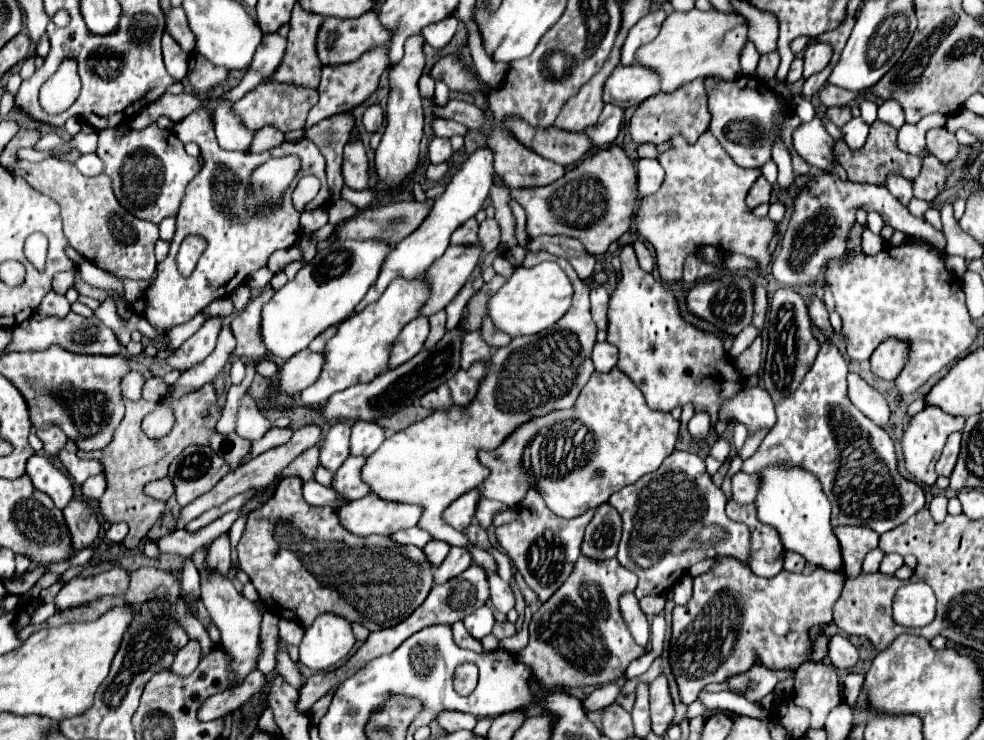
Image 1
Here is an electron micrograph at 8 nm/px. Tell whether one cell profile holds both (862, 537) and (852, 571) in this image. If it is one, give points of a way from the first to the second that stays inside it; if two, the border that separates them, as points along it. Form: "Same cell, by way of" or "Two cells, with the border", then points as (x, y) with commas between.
Same cell, by way of (846, 553)

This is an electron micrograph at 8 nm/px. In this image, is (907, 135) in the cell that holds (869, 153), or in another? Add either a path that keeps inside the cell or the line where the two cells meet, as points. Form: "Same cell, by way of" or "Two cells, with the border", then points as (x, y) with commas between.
Two cells, with the border (898, 129), (899, 131), (897, 135), (897, 146), (903, 152), (913, 154), (913, 156), (919, 156)

